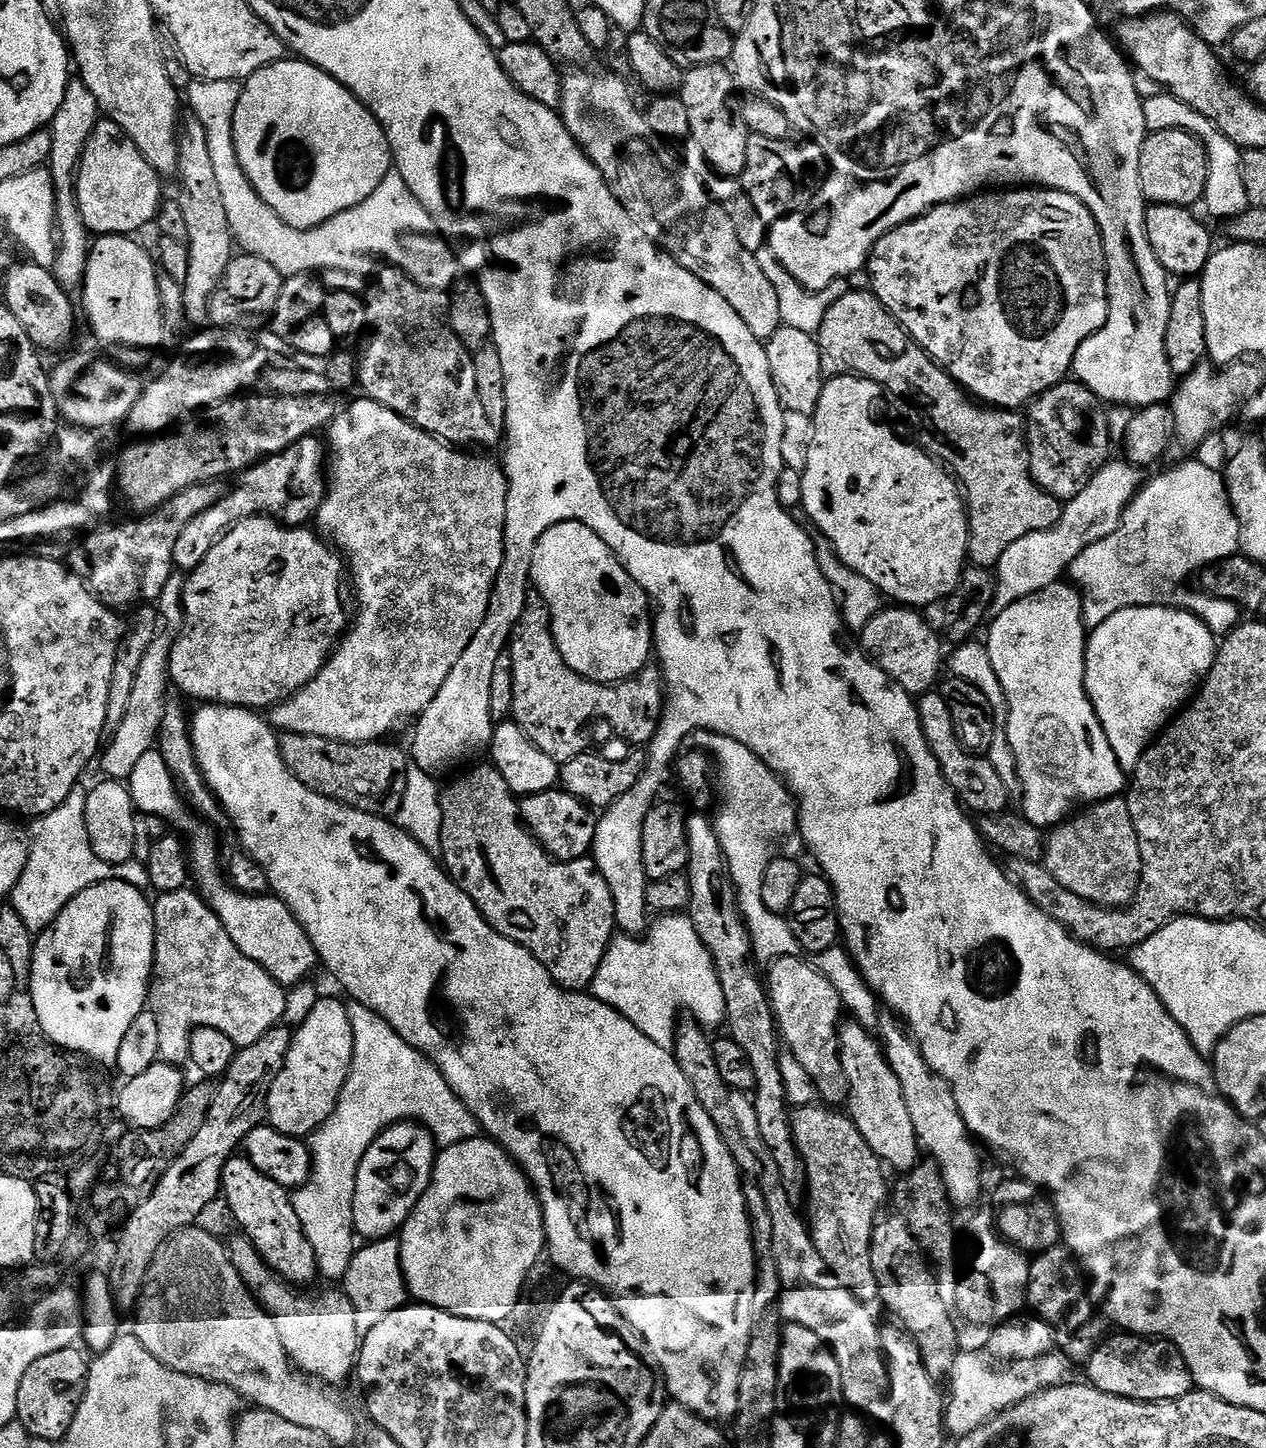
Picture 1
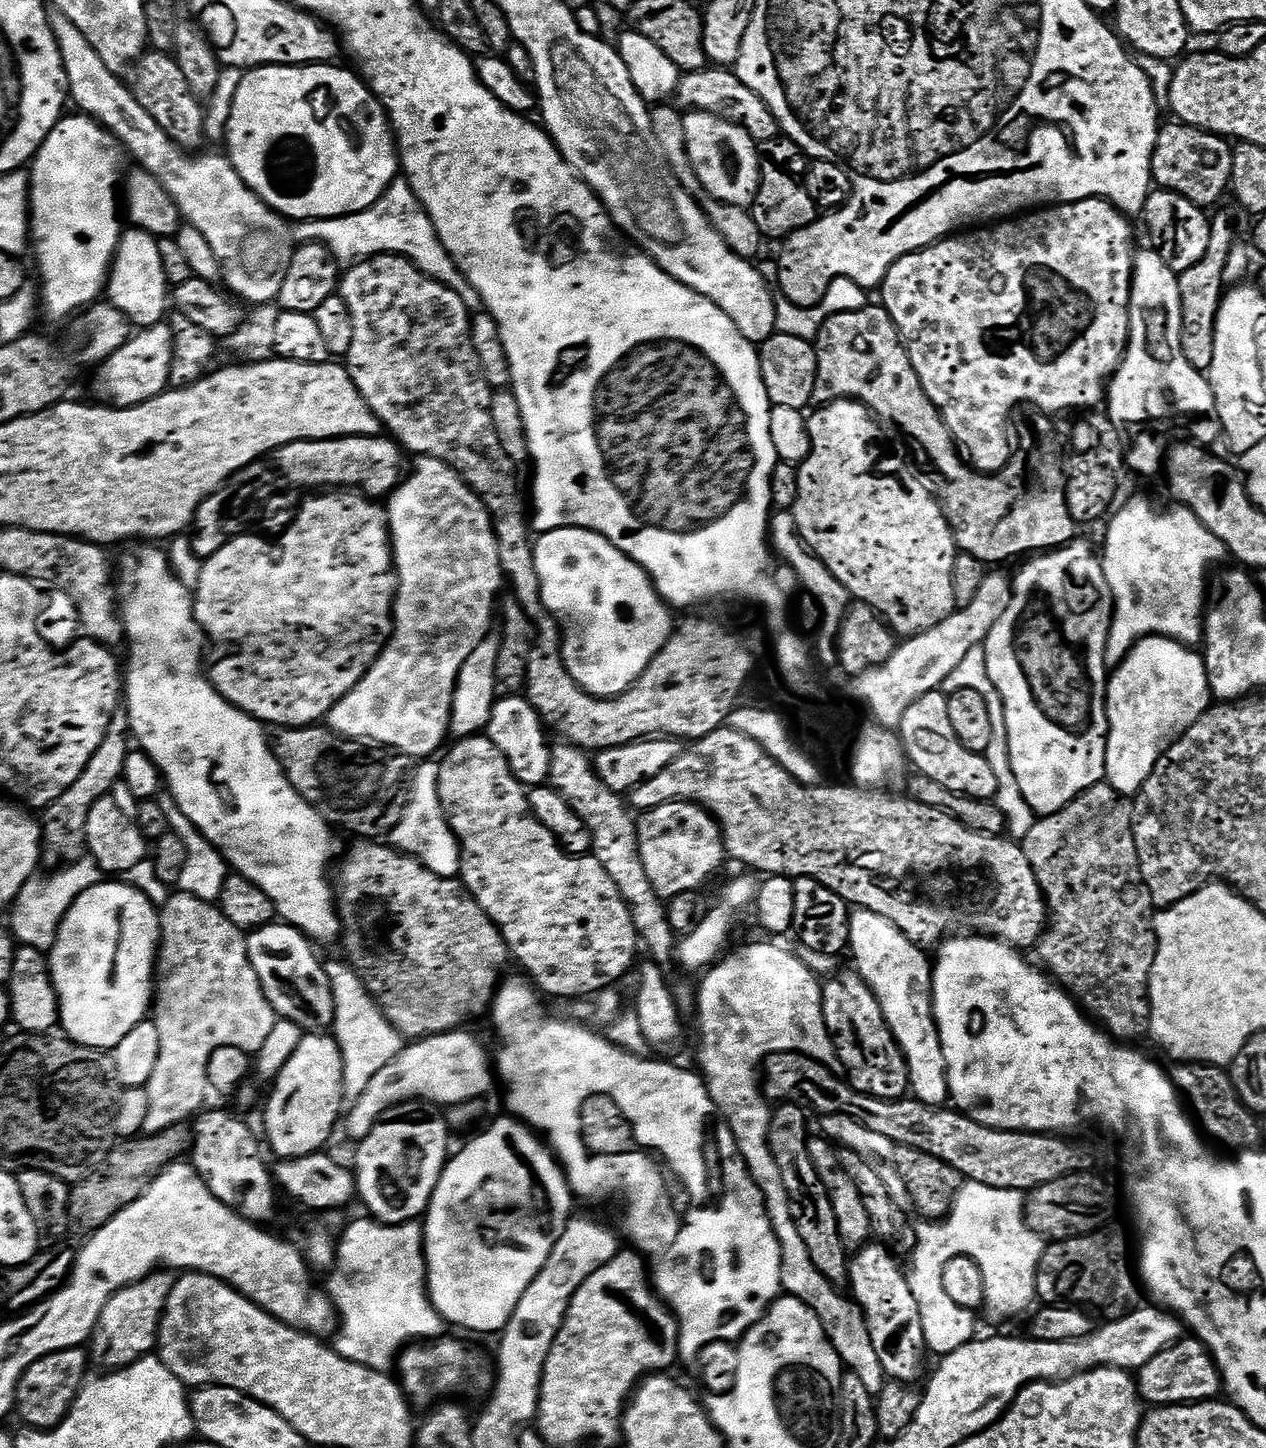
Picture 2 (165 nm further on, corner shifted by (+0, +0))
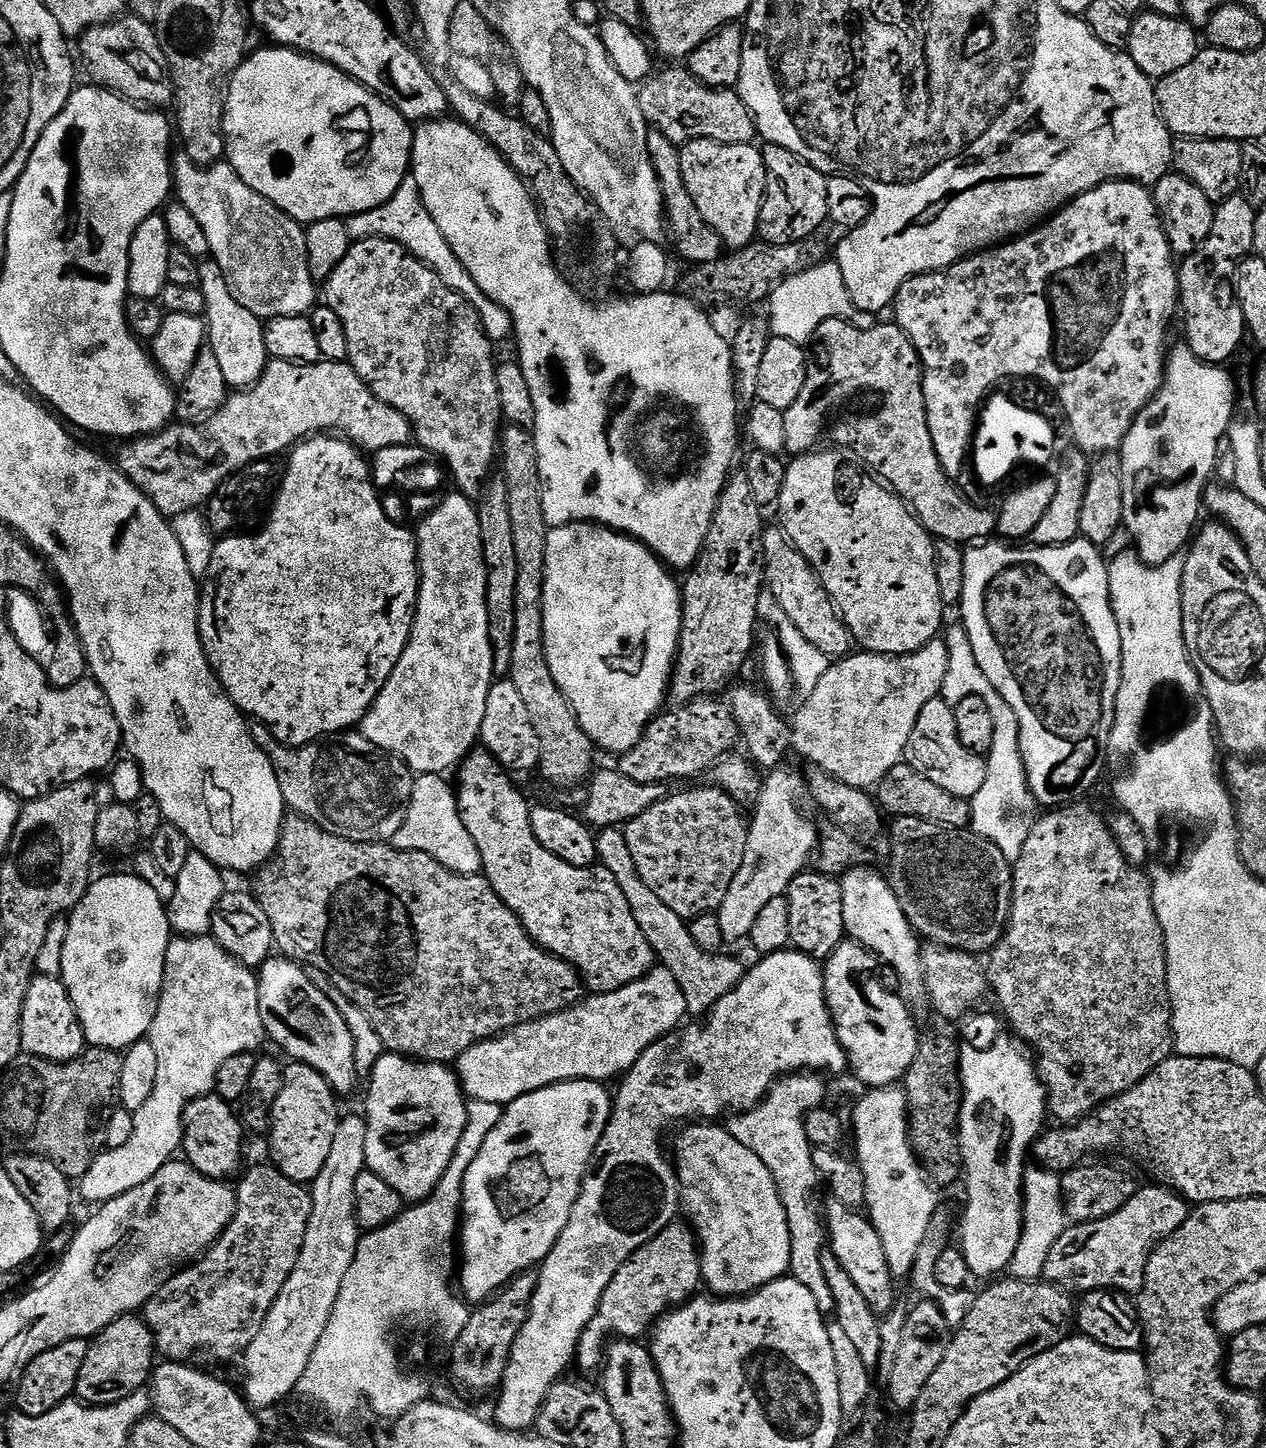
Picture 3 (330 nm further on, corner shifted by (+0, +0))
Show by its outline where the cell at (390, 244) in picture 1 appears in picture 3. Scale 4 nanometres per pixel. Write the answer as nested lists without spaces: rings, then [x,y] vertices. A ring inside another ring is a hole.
[[[410,174],[404,177],[402,186],[398,186],[398,190],[394,190],[394,194],[386,203],[374,210],[366,210],[351,217],[347,221],[347,225],[349,237],[366,240],[370,236],[381,236],[387,240],[393,240],[401,244],[410,255],[416,256],[427,268],[432,268],[434,274],[438,274],[438,278],[442,278],[442,282],[446,282],[446,286],[450,286],[450,290],[462,294],[472,303],[474,310],[480,316],[486,334],[493,342],[500,342],[507,336],[509,339],[513,335],[510,314],[505,308],[494,303],[481,290],[478,282],[474,282],[474,278],[470,278],[466,266],[462,266],[462,262],[458,262],[458,254],[454,254],[454,250],[448,245],[446,238],[442,238],[442,230],[438,230],[438,226],[434,226],[434,218],[430,218],[430,210],[426,210],[426,206],[422,202],[418,182]]]

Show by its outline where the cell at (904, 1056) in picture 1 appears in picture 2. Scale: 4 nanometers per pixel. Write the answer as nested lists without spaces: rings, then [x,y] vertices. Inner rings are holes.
[[[865,908],[853,911],[848,922],[848,943],[850,945],[850,953],[852,952],[852,960],[855,971],[860,973],[860,976],[868,983],[870,990],[874,994],[874,998],[878,998],[878,1006],[882,1006],[882,1014],[886,1018],[886,1026],[890,1026],[890,1034],[894,1034],[896,1045],[900,1048],[900,1053],[904,1055],[904,1061],[908,1067],[908,1086],[911,1095],[915,1099],[921,1100],[924,1104],[929,1104],[931,1108],[938,1108],[949,1103],[950,1097],[948,1094],[948,1071],[946,1070],[946,1054],[942,1054],[942,1042],[938,1034],[938,1026],[936,1019],[932,1013],[932,970],[934,967],[933,961],[930,959],[929,953],[923,948],[919,948],[914,942],[910,942],[910,938],[906,938],[906,934],[902,934],[902,930],[898,930],[898,926],[894,926],[894,922],[890,922],[887,916],[882,914],[874,914]]]

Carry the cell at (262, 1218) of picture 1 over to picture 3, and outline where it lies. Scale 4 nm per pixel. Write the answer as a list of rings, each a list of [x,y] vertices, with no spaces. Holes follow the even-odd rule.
[[[203,1096],[186,1106],[182,1156],[195,1172],[201,1172],[211,1180],[227,1181],[232,1178],[228,1176],[235,1177],[241,1171],[240,1163],[244,1160],[244,1136],[246,1129],[237,1109],[220,1096]]]

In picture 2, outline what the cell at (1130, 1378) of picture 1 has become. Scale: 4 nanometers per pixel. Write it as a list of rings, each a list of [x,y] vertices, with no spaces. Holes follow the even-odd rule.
[[[1181,1338],[1171,1348],[1154,1354],[1154,1358],[1135,1373],[1134,1379],[1141,1401],[1148,1406],[1194,1404],[1198,1400],[1215,1400],[1222,1392],[1216,1361],[1210,1349],[1195,1338]]]

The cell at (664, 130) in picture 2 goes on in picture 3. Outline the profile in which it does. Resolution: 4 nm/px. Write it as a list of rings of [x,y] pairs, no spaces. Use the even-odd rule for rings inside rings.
[[[649,129],[647,148],[650,150],[651,160],[654,162],[655,172],[659,176],[663,188],[666,222],[671,236],[674,238],[676,248],[680,255],[692,260],[693,265],[712,264],[723,257],[724,247],[717,232],[709,227],[708,223],[698,214],[698,206],[694,206],[694,198],[686,190],[682,180],[682,168],[679,147],[672,140],[656,129]]]

